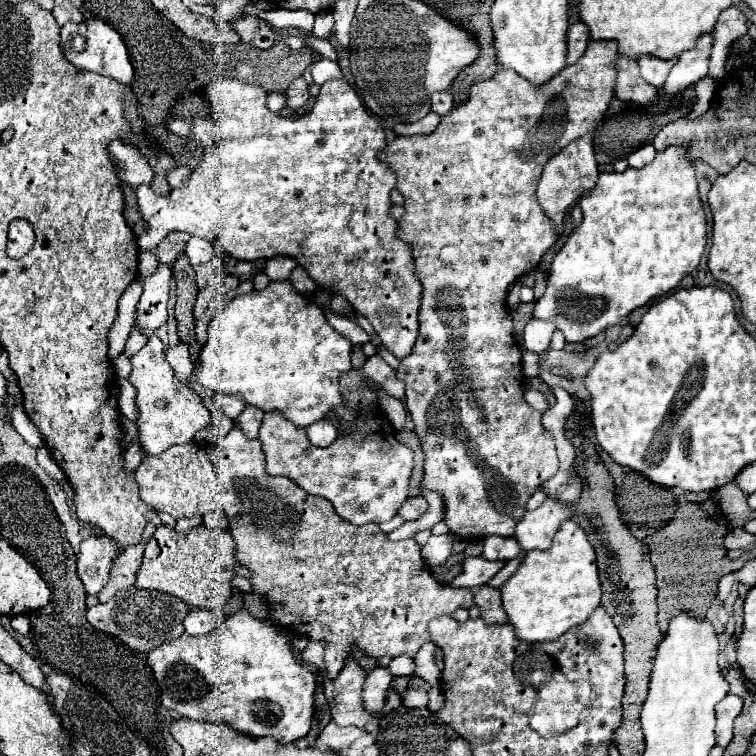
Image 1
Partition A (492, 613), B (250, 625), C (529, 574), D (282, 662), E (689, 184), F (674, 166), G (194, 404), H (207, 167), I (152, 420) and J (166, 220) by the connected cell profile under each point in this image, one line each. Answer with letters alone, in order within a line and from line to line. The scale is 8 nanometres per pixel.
A
B D
C
E F
G I
H J

